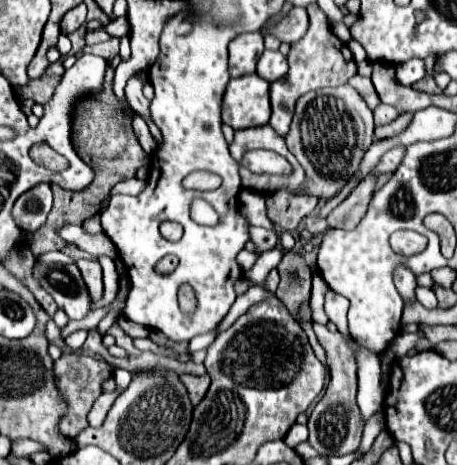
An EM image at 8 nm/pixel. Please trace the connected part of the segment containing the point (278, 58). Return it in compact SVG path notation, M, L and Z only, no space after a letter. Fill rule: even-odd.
M264 51L258 59L258 69L256 73L266 79L266 81L276 81L280 77L284 77L288 71L288 63L286 63L286 57L280 53L280 51Z

